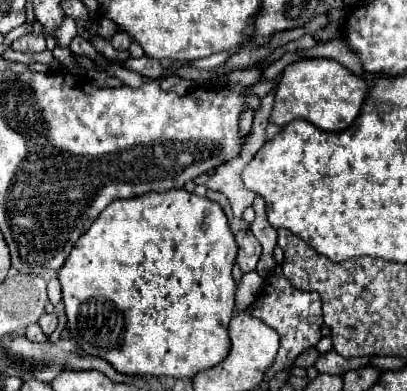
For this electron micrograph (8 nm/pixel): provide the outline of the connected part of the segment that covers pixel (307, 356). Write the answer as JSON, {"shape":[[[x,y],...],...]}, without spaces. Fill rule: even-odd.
{"shape":[[[312,347],[312,349],[308,349],[308,351],[304,351],[302,355],[298,355],[296,357],[296,361],[294,361],[294,365],[296,367],[304,367],[304,369],[308,369],[308,367],[312,367],[314,365],[314,361],[318,359],[318,351]]]}

